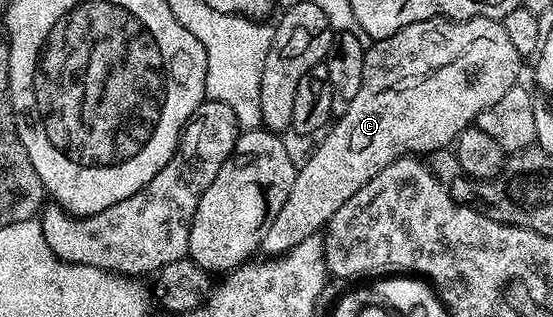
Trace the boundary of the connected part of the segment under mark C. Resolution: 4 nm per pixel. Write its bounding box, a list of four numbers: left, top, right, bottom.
[259,17,522,256]

